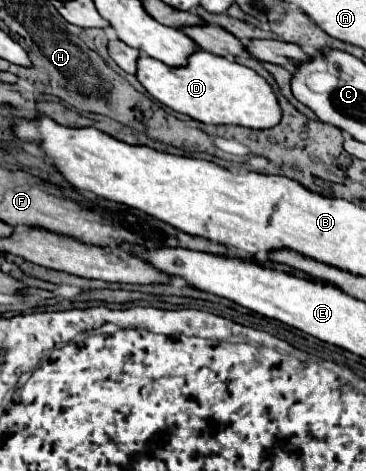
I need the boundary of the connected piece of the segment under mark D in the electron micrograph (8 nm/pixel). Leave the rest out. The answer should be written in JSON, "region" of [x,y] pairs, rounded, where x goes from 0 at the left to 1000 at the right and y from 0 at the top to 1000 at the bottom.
{"region":[[[536,108],[514,121],[514,134],[497,142],[454,142],[454,134],[415,125],[404,117],[383,117],[377,121],[377,151],[372,151],[372,168],[393,180],[393,189],[432,210],[437,219],[448,219],[454,227],[519,244],[536,257],[552,261],[585,261],[585,265],[667,265],[667,270],[689,270],[689,274],[738,274],[765,257],[765,227],[760,227],[760,210],[743,193],[743,185],[727,176],[727,168],[716,168],[699,151],[628,130],[617,121],[590,121],[568,108]]]}

